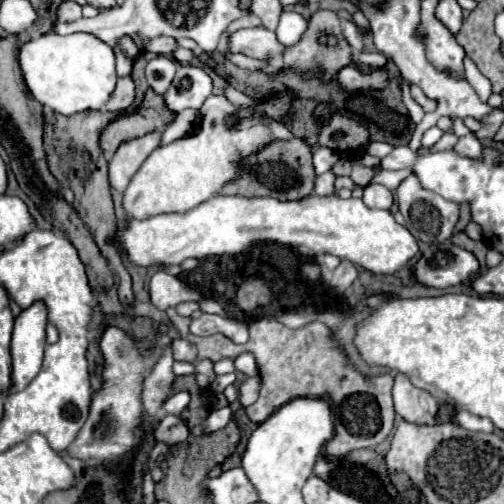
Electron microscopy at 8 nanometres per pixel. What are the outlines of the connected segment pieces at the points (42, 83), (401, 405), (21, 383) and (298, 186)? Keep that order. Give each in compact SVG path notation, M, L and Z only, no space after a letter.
M46 32L20 46L20 68L30 94L56 114L102 110L116 86L114 52L108 44L86 32L60 36Z
M396 374L394 376L394 408L406 422L414 424L434 424L438 402L432 394L422 388L416 388L408 376Z
M42 300L32 302L14 320L10 354L12 354L12 392L26 388L40 372L46 346L48 308Z
M276 140L264 152L250 156L242 164L242 176L234 182L226 184L220 194L240 194L240 196L276 196L280 200L296 200L304 198L312 192L314 186L314 166L312 166L312 150L304 140L282 142Z

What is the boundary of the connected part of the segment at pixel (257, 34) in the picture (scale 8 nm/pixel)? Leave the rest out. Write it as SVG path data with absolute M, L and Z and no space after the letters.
M258 26L258 28L242 28L228 36L228 52L230 54L246 54L252 58L268 58L284 52L284 46L278 44L276 34Z

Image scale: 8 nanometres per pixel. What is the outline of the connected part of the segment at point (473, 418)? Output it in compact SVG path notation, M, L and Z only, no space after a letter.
M460 410L454 420L456 420L456 424L460 424L462 428L474 430L474 432L492 432L492 430L494 430L494 424L492 424L488 418L470 414L470 412L466 412L466 410Z

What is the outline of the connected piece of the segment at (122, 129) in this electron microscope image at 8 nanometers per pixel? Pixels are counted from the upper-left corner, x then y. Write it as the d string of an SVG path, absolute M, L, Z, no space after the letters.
M148 88L142 104L136 108L134 114L122 114L102 130L100 148L108 158L112 156L112 148L116 148L120 140L130 140L132 136L144 136L144 132L152 132L152 128L166 128L170 118L172 112L168 112L160 96L152 88Z

